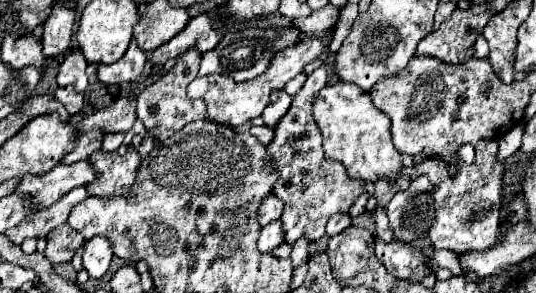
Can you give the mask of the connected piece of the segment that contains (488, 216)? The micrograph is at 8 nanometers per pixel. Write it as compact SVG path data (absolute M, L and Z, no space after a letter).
M480 140L476 144L476 158L478 160L470 166L460 166L454 176L450 175L450 166L444 160L432 158L414 166L418 176L428 176L435 186L433 197L436 224L428 232L434 248L446 248L454 254L468 254L476 250L482 252L498 244L506 170L506 164L497 159L498 140Z

